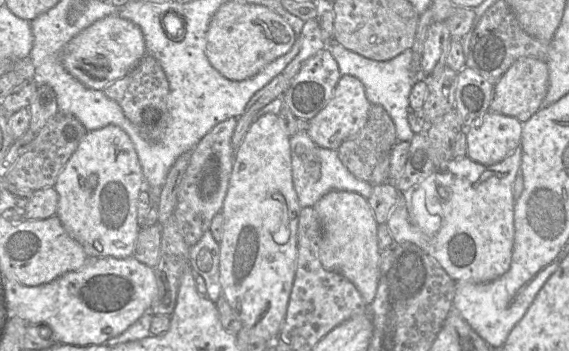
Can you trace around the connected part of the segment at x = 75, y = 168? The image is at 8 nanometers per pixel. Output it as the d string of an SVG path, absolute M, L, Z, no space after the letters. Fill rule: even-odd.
M108 125L88 131L58 175L53 187L58 194L57 216L66 231L83 247L89 259L123 259L133 256L141 229L137 217L139 194L142 190L148 191L148 187L134 145L124 130L115 125ZM92 174L98 177L96 187L91 187L88 183L88 178Z

